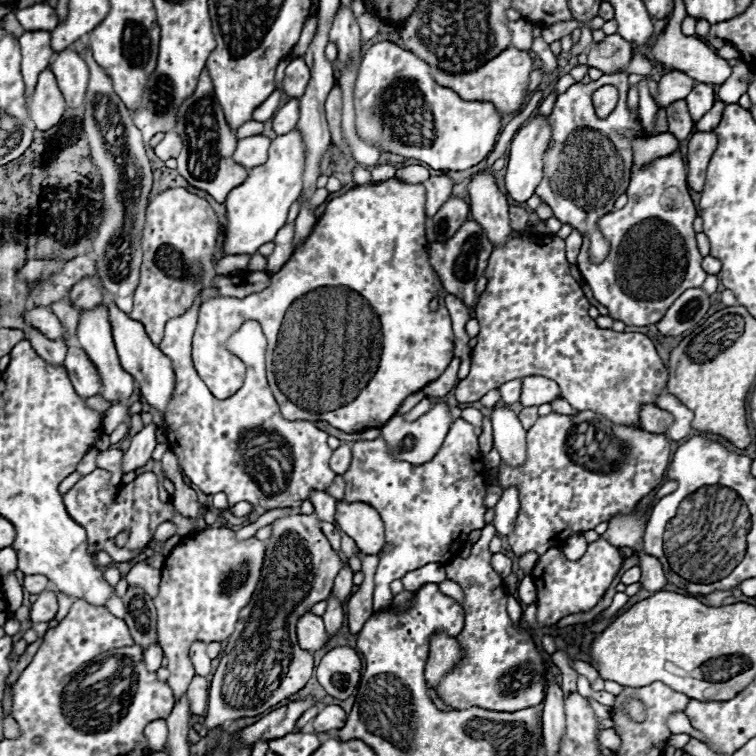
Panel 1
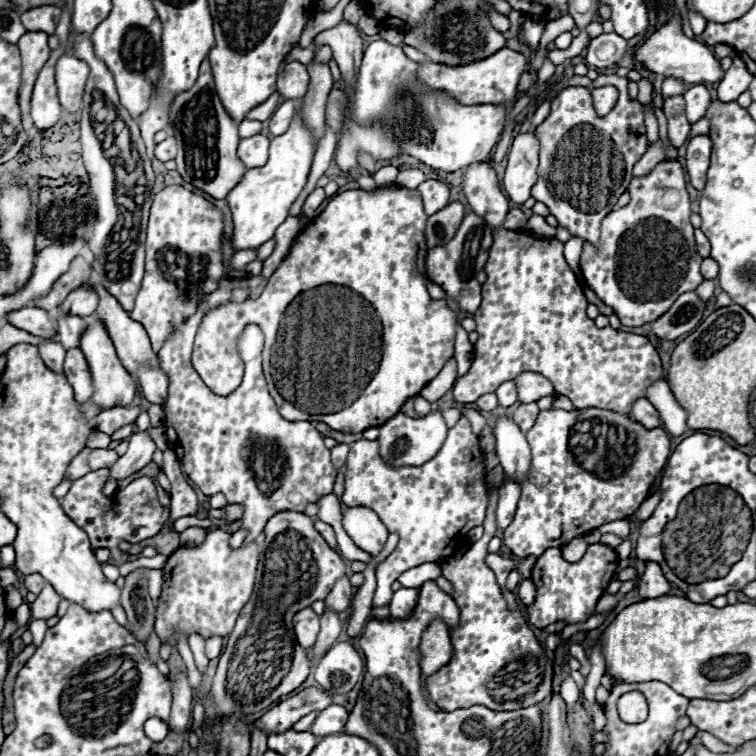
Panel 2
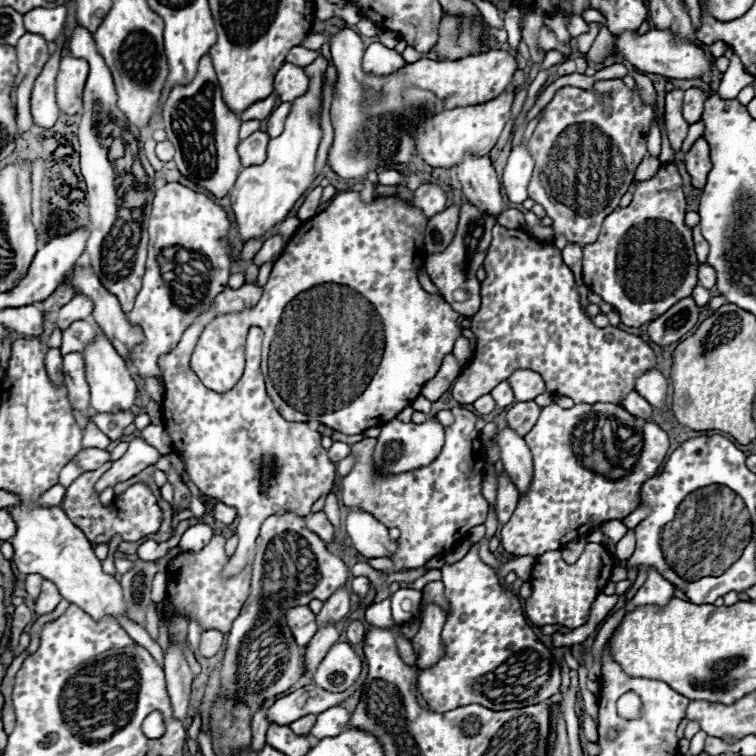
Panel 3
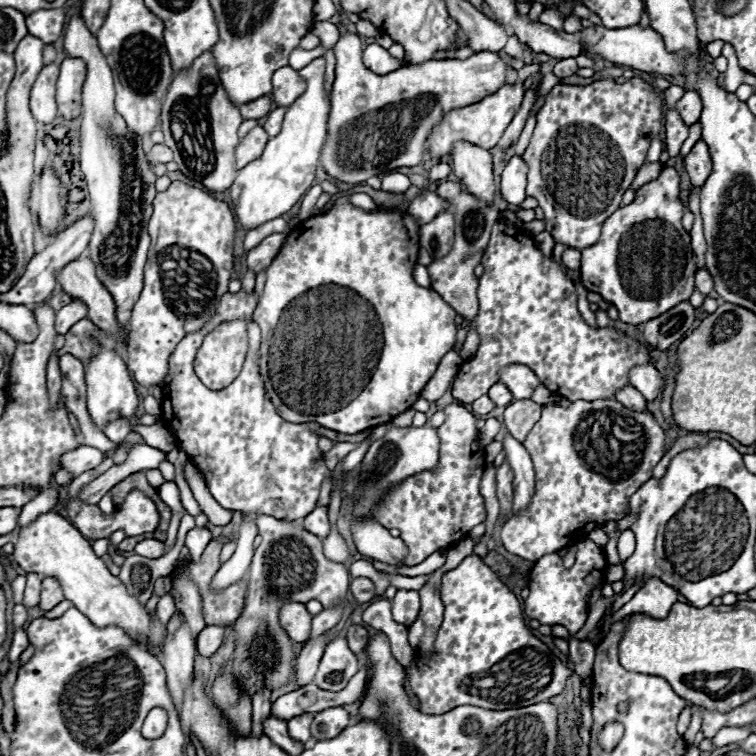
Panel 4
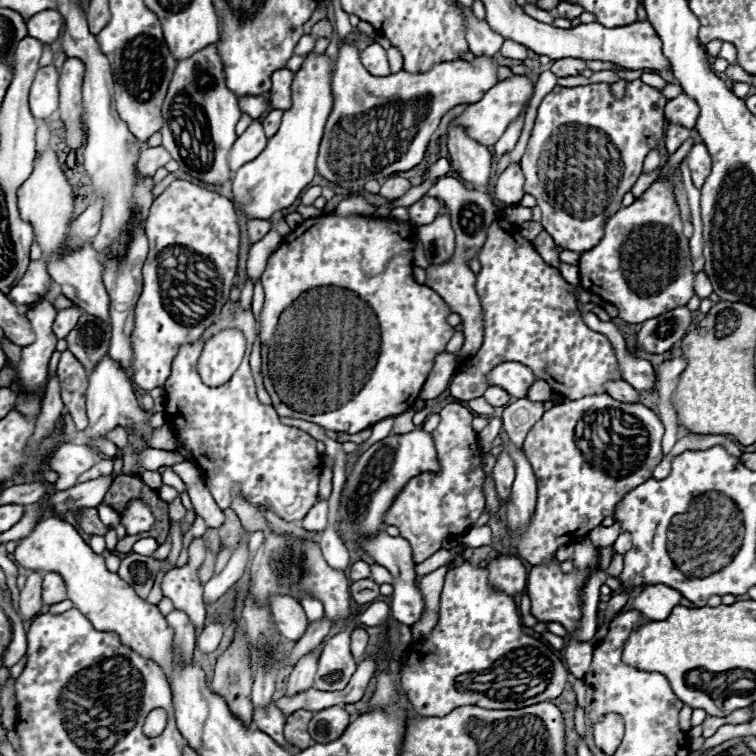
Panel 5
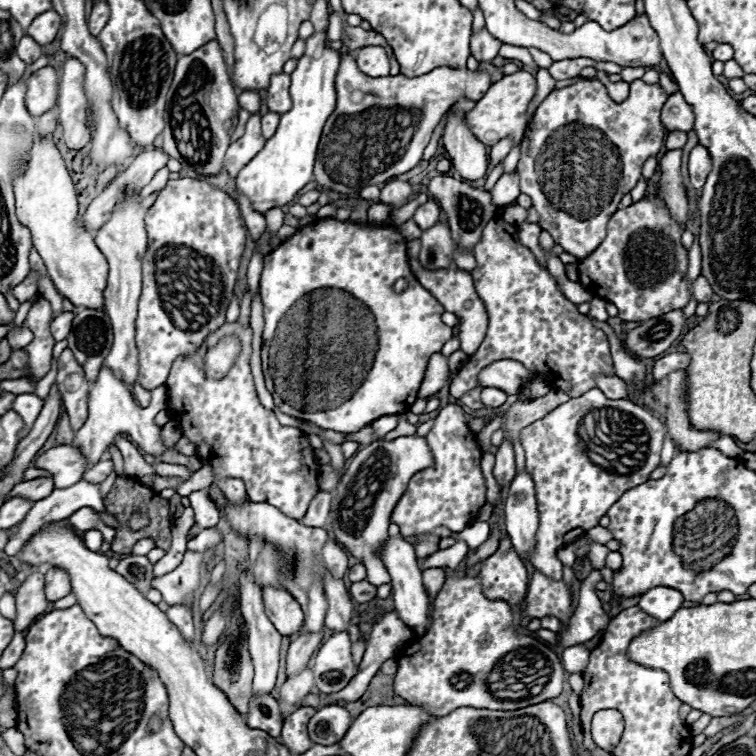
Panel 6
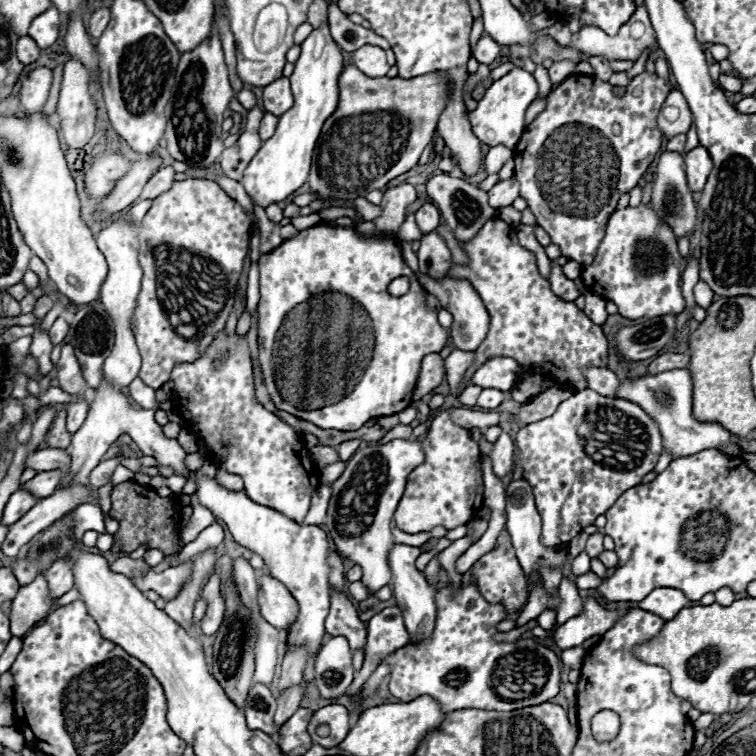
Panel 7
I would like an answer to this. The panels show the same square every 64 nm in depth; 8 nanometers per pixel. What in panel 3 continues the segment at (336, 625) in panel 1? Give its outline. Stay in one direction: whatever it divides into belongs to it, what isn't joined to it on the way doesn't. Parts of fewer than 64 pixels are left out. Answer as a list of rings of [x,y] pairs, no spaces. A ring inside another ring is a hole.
[[[326,624],[322,626],[316,636],[310,640],[310,644],[306,646],[306,654],[304,654],[304,666],[306,672],[314,672],[316,666],[324,660],[324,654],[332,648],[332,644],[338,640],[340,632],[336,628],[336,624]]]

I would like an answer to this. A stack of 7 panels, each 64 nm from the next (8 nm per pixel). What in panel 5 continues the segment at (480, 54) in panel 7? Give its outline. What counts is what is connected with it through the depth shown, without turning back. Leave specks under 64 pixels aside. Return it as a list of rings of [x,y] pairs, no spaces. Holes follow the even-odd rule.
[[[456,4],[456,6],[462,10],[466,18],[466,40],[470,44],[470,52],[474,56],[480,56],[480,54],[496,56],[504,44],[504,38],[498,32],[494,32],[486,20],[478,20],[472,8],[462,4]]]

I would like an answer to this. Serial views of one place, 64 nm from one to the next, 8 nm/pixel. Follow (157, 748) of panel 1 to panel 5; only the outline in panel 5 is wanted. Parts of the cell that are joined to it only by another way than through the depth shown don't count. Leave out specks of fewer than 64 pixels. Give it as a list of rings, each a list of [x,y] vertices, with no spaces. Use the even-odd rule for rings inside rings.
[[[162,708],[152,710],[146,717],[144,724],[144,734],[148,738],[156,738],[162,734],[162,730],[166,728],[167,714]]]

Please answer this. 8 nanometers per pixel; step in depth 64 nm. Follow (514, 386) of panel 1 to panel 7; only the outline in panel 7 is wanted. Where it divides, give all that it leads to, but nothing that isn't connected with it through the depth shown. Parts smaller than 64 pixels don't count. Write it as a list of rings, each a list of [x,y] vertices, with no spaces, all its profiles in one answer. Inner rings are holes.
[[[484,388],[484,390],[480,392],[480,396],[478,396],[478,406],[480,406],[480,408],[490,408],[490,410],[494,410],[494,408],[498,408],[502,402],[504,402],[504,392],[494,390],[494,388]]]

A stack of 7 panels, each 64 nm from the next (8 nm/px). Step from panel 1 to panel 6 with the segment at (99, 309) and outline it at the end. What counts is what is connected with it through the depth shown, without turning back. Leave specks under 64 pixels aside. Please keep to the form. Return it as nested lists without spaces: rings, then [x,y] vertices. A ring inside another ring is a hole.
[[[102,366],[96,380],[90,386],[88,394],[88,420],[86,424],[76,432],[74,446],[82,450],[82,454],[88,458],[88,466],[94,466],[100,456],[106,452],[106,448],[114,442],[116,434],[128,432],[134,442],[144,448],[146,454],[162,454],[164,450],[176,450],[168,448],[160,440],[160,428],[154,424],[154,416],[158,410],[144,410],[134,402],[134,396],[130,392],[130,386],[126,386],[108,366]]]

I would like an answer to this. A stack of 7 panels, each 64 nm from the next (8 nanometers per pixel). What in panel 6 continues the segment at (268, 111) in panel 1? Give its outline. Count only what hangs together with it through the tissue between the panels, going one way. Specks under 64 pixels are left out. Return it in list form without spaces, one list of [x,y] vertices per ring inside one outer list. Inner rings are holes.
[[[242,92],[238,96],[238,104],[240,104],[240,108],[248,110],[250,114],[258,114],[260,106],[262,106],[262,98],[256,92]]]

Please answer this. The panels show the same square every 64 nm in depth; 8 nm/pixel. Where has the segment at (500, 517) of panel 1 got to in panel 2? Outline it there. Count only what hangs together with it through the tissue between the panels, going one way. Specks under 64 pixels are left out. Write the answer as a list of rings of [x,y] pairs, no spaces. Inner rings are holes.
[[[504,482],[500,486],[500,500],[496,506],[496,524],[500,530],[506,530],[510,526],[516,514],[518,498],[520,498],[520,486],[516,482]]]

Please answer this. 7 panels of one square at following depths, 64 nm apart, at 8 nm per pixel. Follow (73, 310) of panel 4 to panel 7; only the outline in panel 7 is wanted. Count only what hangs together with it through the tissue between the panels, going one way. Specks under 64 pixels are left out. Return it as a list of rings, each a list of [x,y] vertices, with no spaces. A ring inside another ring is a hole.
[[[60,316],[60,318],[52,324],[52,328],[50,328],[50,340],[52,340],[54,344],[60,344],[60,342],[66,338],[68,330],[70,330],[68,320],[66,320],[64,316]]]

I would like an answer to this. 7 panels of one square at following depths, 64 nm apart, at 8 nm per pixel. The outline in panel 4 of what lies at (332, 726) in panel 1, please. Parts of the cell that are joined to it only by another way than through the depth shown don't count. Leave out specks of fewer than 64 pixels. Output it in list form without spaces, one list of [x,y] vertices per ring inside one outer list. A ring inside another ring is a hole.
[[[342,706],[328,708],[314,716],[310,732],[316,740],[336,738],[336,734],[340,734],[340,730],[344,730],[344,726],[348,726],[348,720],[350,720],[350,714]]]

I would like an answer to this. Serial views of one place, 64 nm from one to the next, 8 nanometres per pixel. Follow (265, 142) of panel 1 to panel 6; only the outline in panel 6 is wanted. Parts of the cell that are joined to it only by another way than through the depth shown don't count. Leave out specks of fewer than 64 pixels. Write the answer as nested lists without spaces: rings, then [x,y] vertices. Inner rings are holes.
[[[254,114],[246,124],[244,136],[232,142],[226,152],[224,168],[228,170],[230,178],[236,178],[236,174],[264,148],[264,142],[266,140],[262,138],[262,130],[260,130],[260,114]]]

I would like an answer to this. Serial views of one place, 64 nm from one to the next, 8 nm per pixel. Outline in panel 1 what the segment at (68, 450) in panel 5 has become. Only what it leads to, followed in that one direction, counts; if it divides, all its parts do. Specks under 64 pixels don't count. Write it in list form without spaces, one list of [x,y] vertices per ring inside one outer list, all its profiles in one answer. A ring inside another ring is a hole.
[[[108,448],[98,454],[98,468],[104,468],[112,472],[110,484],[118,486],[122,480],[122,450],[120,448]]]

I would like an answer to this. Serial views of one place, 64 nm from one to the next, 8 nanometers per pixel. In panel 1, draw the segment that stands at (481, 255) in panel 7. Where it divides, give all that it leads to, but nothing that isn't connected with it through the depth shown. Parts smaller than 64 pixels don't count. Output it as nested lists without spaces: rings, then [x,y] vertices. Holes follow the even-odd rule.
[[[514,236],[504,246],[492,250],[484,276],[488,278],[488,286],[476,304],[476,320],[480,322],[478,344],[472,350],[470,374],[460,380],[454,390],[458,402],[476,402],[488,390],[514,378],[544,376],[560,386],[564,400],[568,400],[576,412],[592,410],[614,424],[642,428],[640,410],[644,404],[656,404],[658,396],[666,388],[668,370],[648,336],[596,326],[596,322],[588,316],[590,302],[584,298],[580,284],[570,276],[562,238]]]

